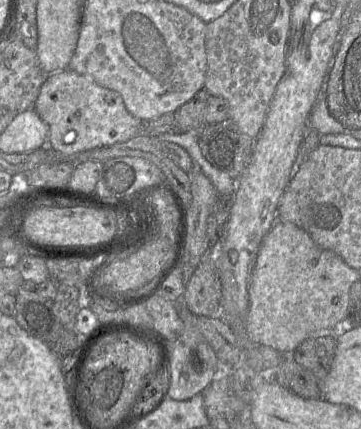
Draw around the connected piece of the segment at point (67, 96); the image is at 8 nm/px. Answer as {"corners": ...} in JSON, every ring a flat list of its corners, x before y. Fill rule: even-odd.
{"corners":[[69,69,47,76,34,109,49,126,47,146,62,154,126,142,142,132,142,122,128,112,117,92]]}

